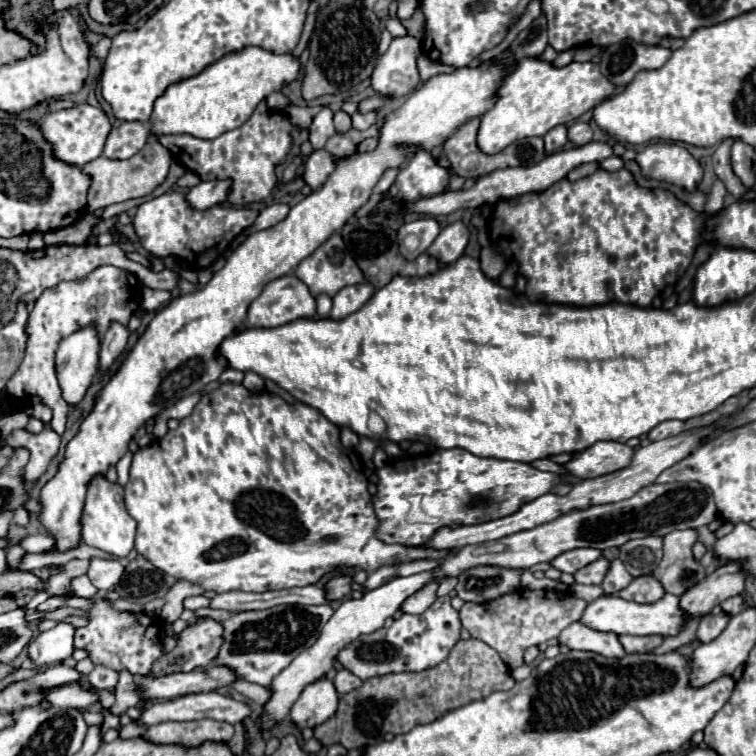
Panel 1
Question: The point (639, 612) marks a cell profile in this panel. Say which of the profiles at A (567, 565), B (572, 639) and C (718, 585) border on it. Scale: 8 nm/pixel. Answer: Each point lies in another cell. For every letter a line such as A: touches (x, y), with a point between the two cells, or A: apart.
A: apart
B: touches (598, 629)
C: touches (683, 609)

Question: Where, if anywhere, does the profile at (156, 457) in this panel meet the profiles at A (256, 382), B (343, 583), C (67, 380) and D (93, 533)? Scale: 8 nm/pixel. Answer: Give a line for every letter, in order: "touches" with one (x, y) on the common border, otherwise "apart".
A: touches (251, 391)
B: touches (330, 575)
C: apart
D: touches (131, 516)

